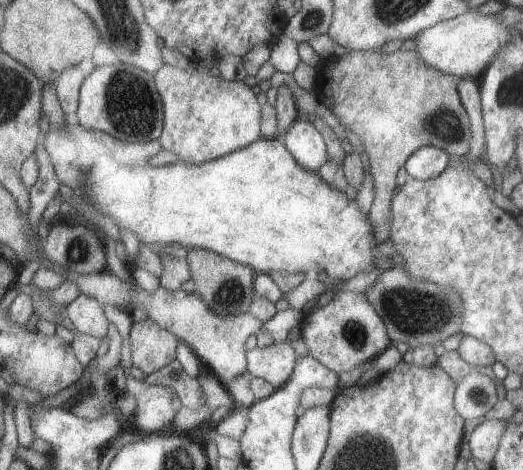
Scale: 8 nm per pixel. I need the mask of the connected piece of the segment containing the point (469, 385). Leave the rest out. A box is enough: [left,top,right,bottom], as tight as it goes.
[455,374,497,420]

